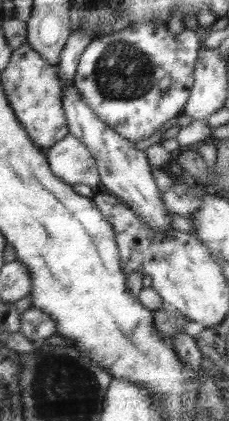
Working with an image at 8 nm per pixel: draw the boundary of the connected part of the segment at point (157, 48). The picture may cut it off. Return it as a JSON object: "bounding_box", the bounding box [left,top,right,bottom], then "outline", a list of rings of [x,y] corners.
{"bounding_box":[74,22,202,143],"outline":[[[157,22],[128,26],[124,30],[100,35],[80,55],[74,77],[75,87],[98,119],[112,127],[118,135],[132,143],[148,139],[158,133],[163,124],[184,113],[183,109],[195,80],[194,66],[202,42],[201,30],[194,31],[185,27],[180,33],[171,33],[166,24]]]}

